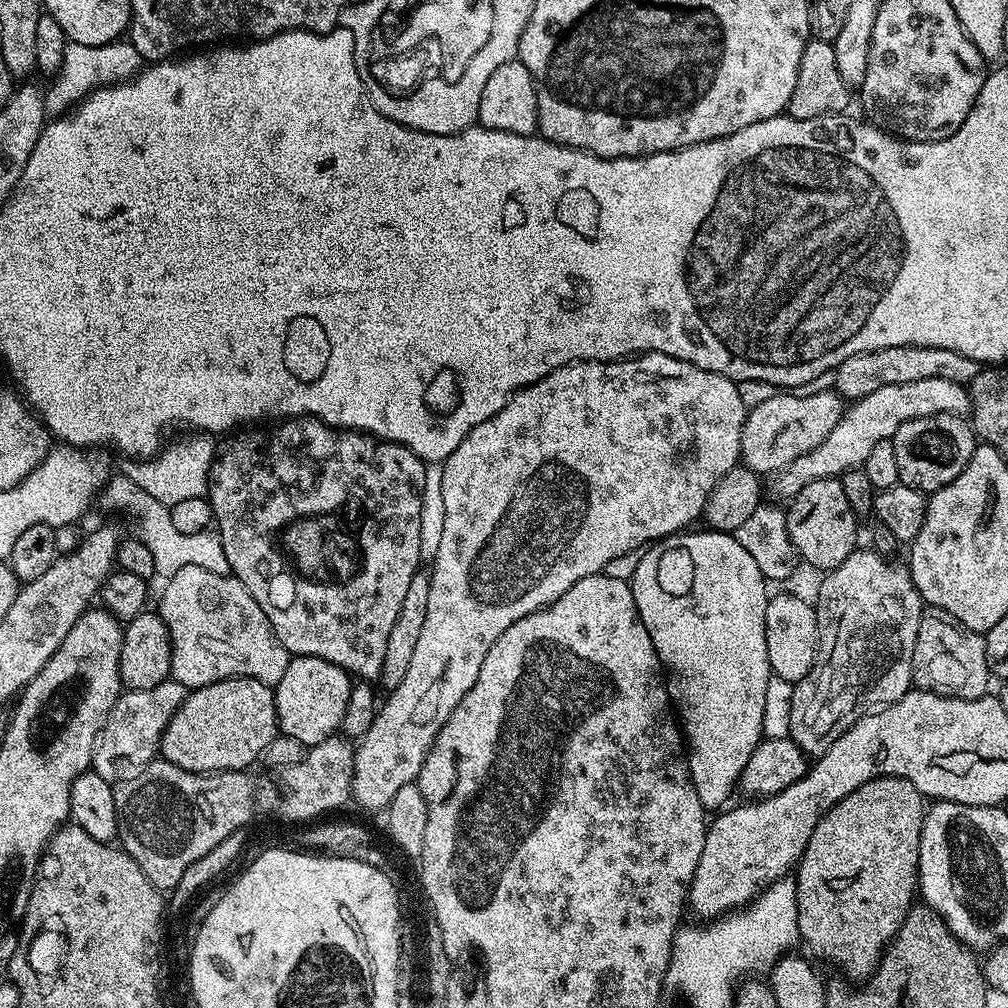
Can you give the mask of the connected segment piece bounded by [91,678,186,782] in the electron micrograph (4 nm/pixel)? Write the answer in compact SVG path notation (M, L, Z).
M166 679L153 688L133 688L121 691L116 704L108 711L108 718L96 742L91 767L109 782L128 780L137 776L147 764L158 756L158 745L164 729L184 703L186 689L174 679Z

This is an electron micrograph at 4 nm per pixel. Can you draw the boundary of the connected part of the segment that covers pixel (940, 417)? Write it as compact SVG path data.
M943 412L906 422L892 435L891 441L894 454L898 457L899 483L931 494L954 482L954 478L958 478L962 470L966 470L976 449L978 437L965 417Z

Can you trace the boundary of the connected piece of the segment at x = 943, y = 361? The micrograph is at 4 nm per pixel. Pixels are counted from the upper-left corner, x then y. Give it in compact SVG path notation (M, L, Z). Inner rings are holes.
M890 346L882 350L870 350L846 358L834 370L835 391L847 401L855 402L882 386L894 386L902 382L918 382L922 378L946 378L946 382L958 382L968 386L982 370L981 361L968 358L958 350L931 348L930 346Z

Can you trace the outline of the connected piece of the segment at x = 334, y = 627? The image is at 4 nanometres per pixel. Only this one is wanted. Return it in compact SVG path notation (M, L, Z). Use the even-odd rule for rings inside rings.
M310 416L288 418L269 432L244 430L233 440L224 444L224 449L215 453L212 468L208 471L207 500L212 503L212 519L215 531L226 550L229 573L240 580L273 626L278 642L293 657L313 656L326 662L334 662L339 668L364 682L381 679L386 662L386 646L390 642L390 630L398 622L402 602L406 602L406 590L416 573L421 571L422 561L422 494L426 486L426 464L403 444L381 440L369 433L355 430L340 430L327 425L323 420Z

